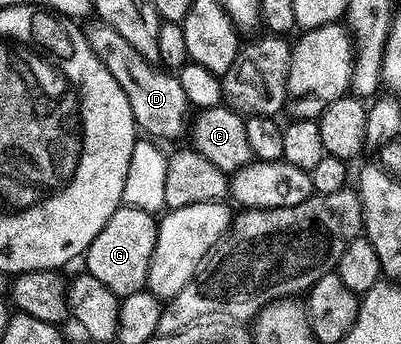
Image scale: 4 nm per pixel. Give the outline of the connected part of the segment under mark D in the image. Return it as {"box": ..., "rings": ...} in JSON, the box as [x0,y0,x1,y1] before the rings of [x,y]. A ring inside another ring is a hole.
{"box":[81,16,189,139],"rings":[[[91,16],[82,23],[81,29],[89,48],[93,48],[93,56],[113,72],[113,80],[121,84],[121,92],[129,100],[131,114],[135,118],[135,125],[144,135],[152,139],[179,138],[185,134],[185,118],[183,116],[189,111],[189,103],[178,77],[166,69],[158,68],[150,62],[145,61],[141,52],[117,32],[107,22],[98,16]],[[159,69],[159,70],[157,70]]]}

